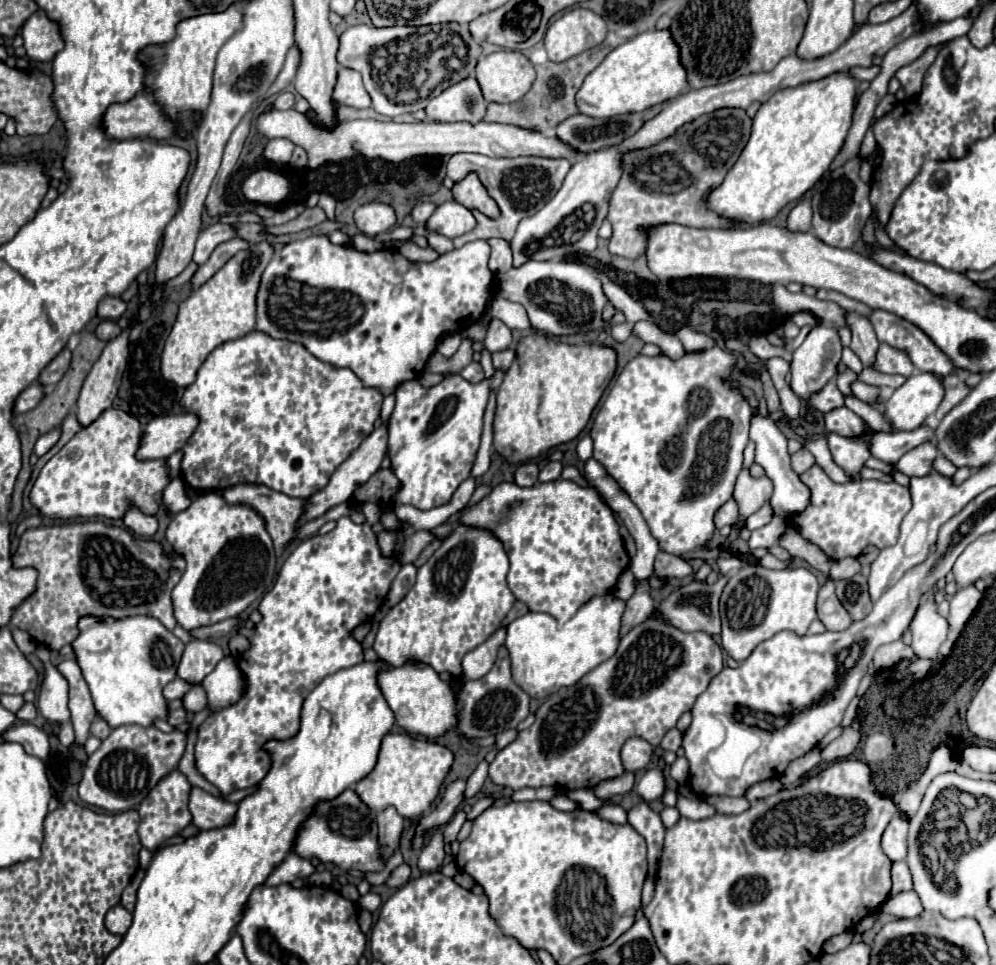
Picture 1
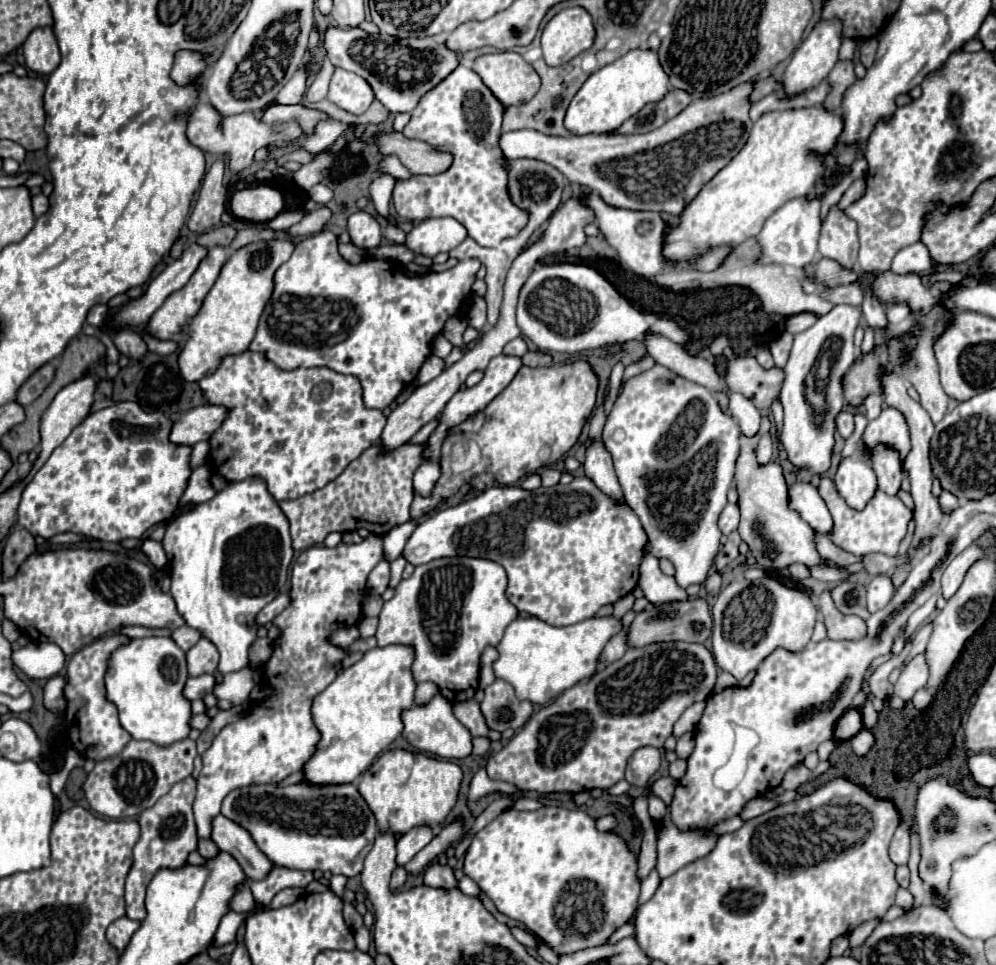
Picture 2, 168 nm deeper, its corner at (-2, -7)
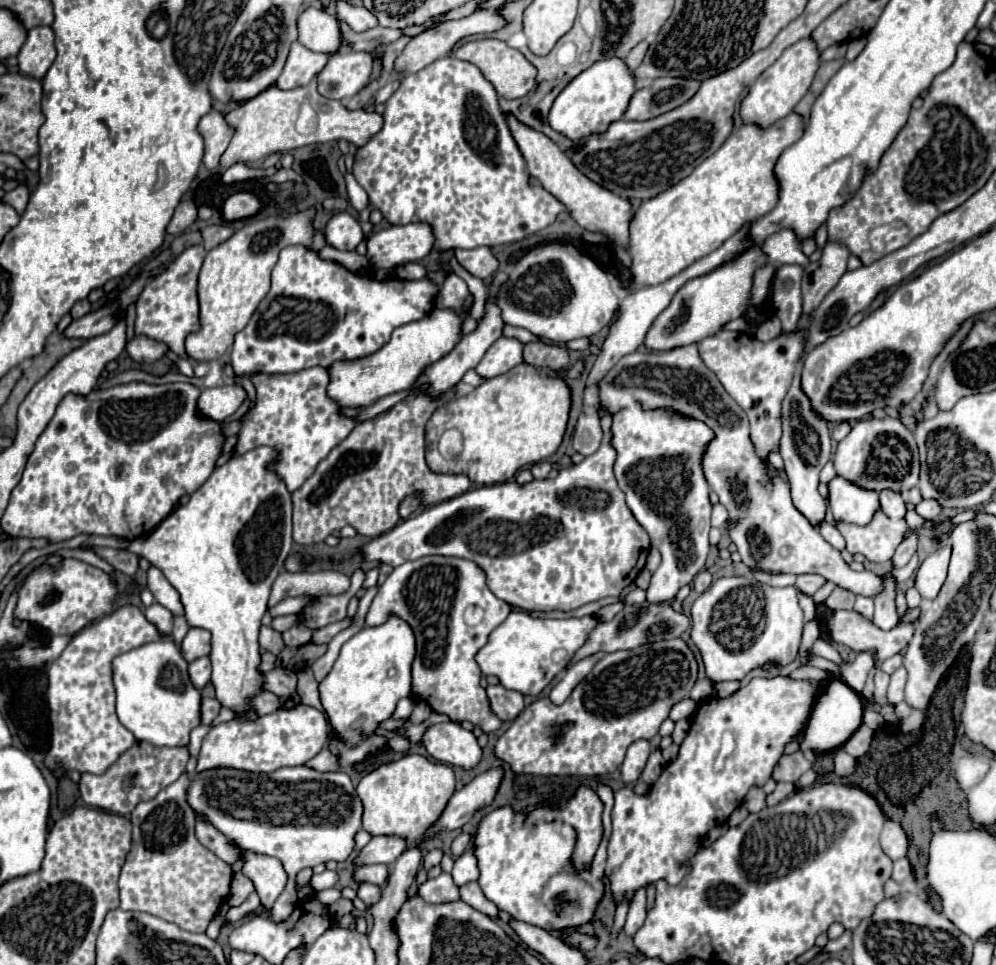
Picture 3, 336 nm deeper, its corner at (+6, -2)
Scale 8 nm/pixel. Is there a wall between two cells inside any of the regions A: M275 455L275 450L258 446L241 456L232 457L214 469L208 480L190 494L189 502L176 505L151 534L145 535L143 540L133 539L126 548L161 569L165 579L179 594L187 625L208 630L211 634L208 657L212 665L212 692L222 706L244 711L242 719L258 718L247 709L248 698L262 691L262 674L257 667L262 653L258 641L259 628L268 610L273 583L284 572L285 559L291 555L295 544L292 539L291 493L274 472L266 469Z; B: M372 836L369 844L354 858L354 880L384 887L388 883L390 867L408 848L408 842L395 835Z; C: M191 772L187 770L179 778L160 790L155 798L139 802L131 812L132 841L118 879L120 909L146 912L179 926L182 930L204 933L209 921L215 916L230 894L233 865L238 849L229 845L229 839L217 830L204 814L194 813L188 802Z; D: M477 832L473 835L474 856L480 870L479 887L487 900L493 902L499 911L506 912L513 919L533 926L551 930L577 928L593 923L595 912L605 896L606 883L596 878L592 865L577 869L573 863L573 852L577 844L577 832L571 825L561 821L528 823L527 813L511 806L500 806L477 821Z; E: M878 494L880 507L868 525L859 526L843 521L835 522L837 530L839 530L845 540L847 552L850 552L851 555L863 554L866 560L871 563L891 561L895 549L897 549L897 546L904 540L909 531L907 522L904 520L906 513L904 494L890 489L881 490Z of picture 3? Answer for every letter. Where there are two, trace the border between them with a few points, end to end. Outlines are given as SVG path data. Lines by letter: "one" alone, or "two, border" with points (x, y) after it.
A: one
B: two, border (390, 866), (384, 863), (373, 863), (356, 867)
C: two, border (196, 813), (193, 829), (196, 839), (230, 864)
D: one
E: two, border (880, 507), (886, 515), (893, 519), (903, 519)

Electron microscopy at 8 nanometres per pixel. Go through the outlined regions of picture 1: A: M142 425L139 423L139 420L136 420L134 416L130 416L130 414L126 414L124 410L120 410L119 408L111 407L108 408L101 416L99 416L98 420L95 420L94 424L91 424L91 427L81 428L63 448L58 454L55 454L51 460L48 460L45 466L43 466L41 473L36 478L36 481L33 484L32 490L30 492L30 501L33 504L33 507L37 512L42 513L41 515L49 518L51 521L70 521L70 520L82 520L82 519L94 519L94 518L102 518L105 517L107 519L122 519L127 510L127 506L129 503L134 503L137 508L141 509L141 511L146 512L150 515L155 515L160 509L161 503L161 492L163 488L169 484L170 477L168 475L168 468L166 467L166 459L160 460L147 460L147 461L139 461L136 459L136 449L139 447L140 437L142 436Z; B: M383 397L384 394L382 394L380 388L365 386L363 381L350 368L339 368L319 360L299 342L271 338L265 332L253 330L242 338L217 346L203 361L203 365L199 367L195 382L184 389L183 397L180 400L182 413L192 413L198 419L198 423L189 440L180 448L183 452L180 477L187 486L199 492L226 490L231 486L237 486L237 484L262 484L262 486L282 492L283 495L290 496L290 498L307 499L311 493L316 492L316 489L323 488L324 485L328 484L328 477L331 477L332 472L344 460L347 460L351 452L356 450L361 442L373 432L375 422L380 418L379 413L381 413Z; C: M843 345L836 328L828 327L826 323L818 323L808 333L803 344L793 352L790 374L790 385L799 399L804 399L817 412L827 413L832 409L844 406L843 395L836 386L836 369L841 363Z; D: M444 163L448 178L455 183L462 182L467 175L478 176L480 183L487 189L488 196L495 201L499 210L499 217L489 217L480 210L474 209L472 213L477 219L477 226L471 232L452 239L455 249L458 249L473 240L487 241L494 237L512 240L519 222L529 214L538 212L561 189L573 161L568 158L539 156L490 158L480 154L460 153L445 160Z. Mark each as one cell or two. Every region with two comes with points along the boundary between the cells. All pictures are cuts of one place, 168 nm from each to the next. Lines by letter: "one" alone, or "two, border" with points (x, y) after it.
A: one
B: one
C: two, border (834, 380), (829, 380), (821, 388), (814, 391), (808, 401)
D: one

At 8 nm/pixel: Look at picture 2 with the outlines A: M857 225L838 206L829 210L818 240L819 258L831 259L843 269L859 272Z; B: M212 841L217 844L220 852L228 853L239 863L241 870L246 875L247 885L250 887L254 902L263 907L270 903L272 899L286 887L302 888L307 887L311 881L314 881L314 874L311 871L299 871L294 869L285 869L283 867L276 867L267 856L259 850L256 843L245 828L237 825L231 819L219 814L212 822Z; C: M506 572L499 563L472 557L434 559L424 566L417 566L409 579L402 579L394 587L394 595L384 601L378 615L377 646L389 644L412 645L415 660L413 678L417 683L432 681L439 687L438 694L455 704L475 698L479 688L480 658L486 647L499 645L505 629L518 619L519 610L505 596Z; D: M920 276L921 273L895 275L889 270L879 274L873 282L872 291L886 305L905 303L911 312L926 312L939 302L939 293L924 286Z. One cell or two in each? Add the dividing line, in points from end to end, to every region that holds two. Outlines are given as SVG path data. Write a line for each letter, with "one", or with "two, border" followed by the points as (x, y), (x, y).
A: one
B: two, border (274, 866), (263, 878), (247, 881)
C: one
D: one

